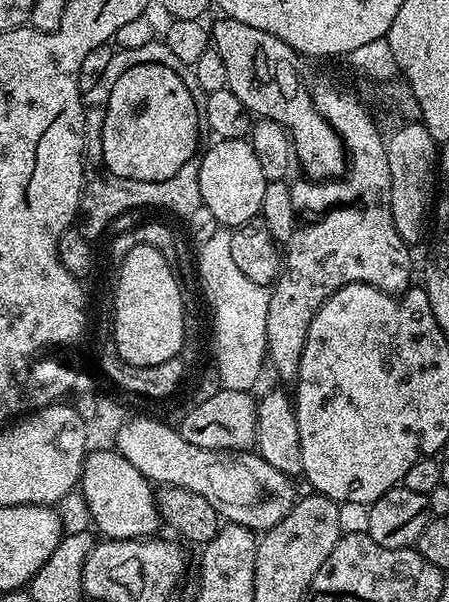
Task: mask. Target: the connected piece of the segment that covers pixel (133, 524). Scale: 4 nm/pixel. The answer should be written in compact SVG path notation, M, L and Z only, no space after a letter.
M114 448L99 449L96 453L95 450L88 452L83 461L83 474L79 476L78 488L83 489L83 501L87 504L87 513L91 516L92 523L96 525L94 528L100 534L103 532L104 538L116 541L151 539L158 534L155 532L161 529L159 509L155 504L156 490L152 482L148 481L145 475L141 475L141 471L137 471L137 467L133 467L133 463L129 463L129 459L125 459Z

